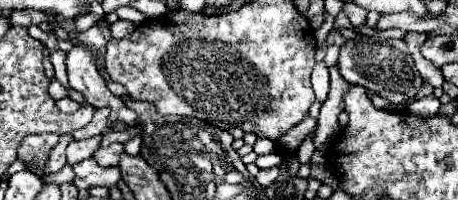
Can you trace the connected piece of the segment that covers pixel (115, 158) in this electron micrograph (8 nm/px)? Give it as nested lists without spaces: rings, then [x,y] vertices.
[[[112,143],[108,147],[98,147],[92,157],[94,157],[94,161],[98,161],[98,165],[110,167],[110,165],[118,165],[122,151],[124,151],[122,143]]]

